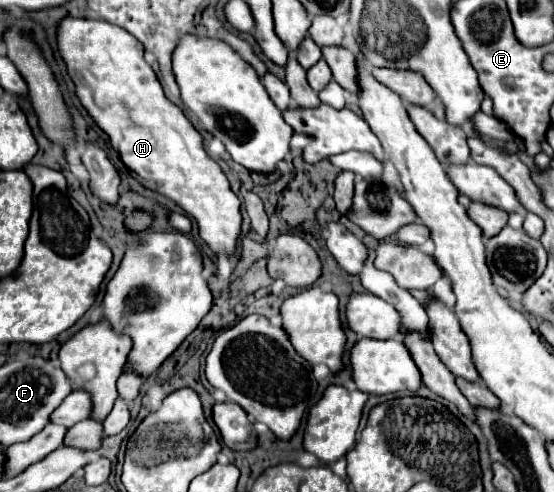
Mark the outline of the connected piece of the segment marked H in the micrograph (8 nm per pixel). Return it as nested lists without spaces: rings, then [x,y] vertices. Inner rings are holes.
[[[65,17],[59,23],[59,51],[63,61],[67,63],[71,79],[75,81],[79,101],[97,121],[97,125],[111,137],[111,145],[119,151],[121,161],[129,167],[129,171],[135,173],[141,185],[161,191],[161,195],[173,199],[191,217],[195,217],[201,231],[201,239],[207,241],[207,245],[215,253],[231,255],[241,233],[241,203],[237,195],[231,191],[229,181],[221,171],[219,163],[207,155],[203,147],[203,137],[187,121],[183,111],[165,97],[163,87],[157,81],[157,75],[143,57],[143,45],[131,33],[107,21]]]

